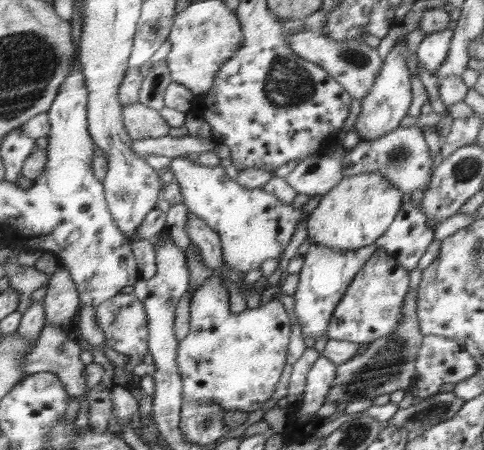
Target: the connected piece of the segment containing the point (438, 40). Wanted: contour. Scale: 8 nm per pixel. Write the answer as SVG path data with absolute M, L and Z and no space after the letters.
M446 28L440 32L426 35L418 46L416 59L426 70L432 74L441 68L449 57L449 50L452 48L453 30Z

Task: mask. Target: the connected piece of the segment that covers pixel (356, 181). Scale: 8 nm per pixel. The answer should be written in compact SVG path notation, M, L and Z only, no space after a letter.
M381 172L358 173L342 180L322 198L308 216L310 242L338 250L360 250L377 241L396 220L402 206L402 190Z

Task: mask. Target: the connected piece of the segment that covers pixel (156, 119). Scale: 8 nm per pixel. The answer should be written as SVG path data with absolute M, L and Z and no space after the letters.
M142 102L125 106L126 127L135 141L170 135L172 126L160 110L145 106Z

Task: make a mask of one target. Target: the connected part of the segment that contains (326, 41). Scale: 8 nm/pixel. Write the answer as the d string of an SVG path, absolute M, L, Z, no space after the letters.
M306 28L298 34L288 36L288 41L290 41L290 49L296 55L310 63L317 63L318 66L329 71L329 74L341 83L346 92L353 94L360 102L369 93L383 65L377 50L361 41L334 41L330 37L307 31Z

